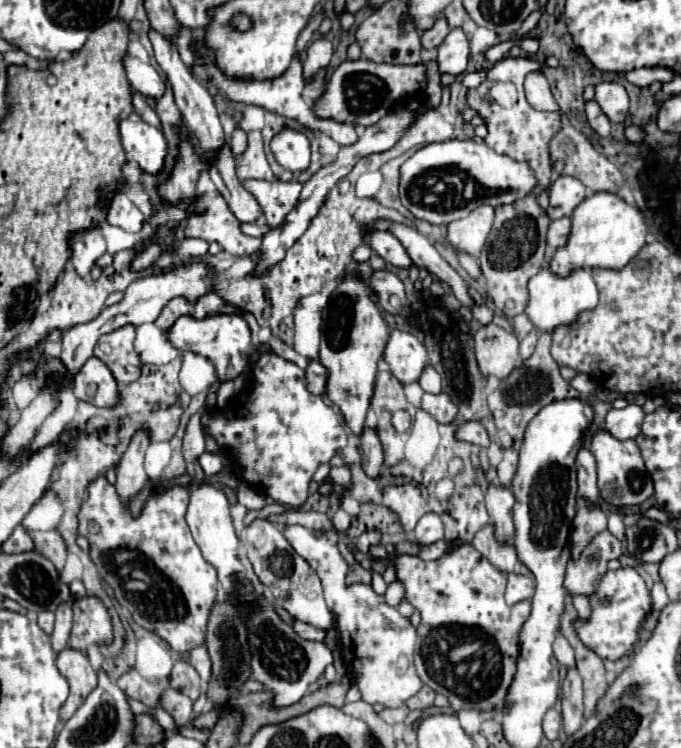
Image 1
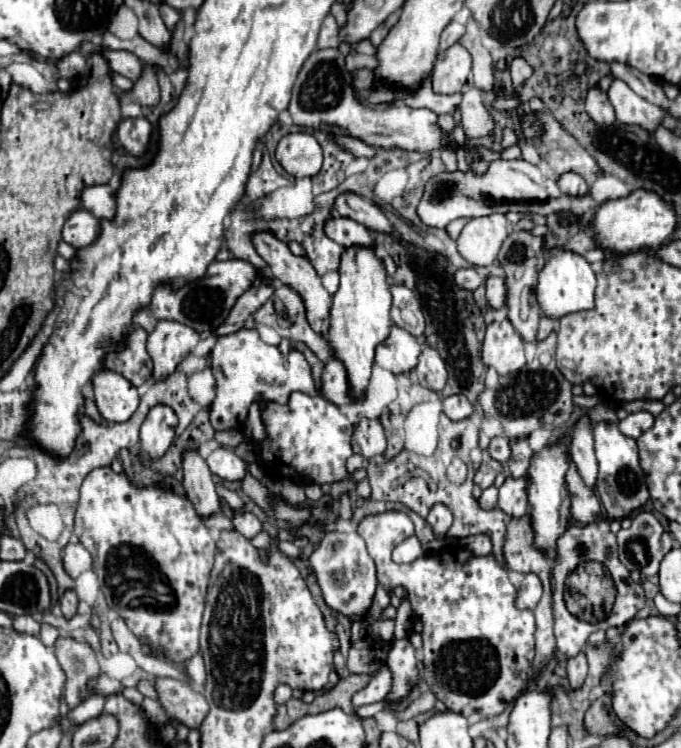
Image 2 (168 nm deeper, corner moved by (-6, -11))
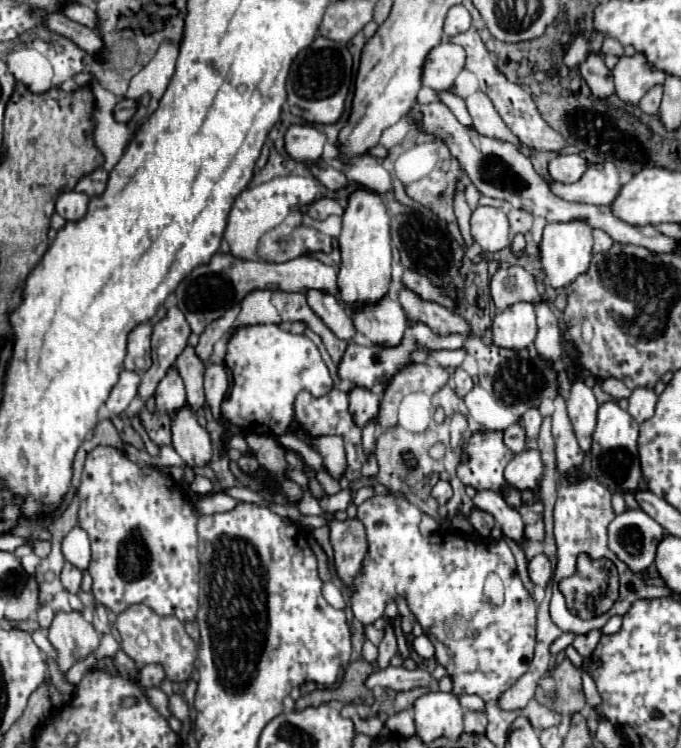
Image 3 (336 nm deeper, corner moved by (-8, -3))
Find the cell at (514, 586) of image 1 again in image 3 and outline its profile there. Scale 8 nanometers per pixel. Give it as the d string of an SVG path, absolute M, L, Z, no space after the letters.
M535 555L531 561L529 561L529 577L535 585L541 585L545 587L547 581L551 579L551 561L547 559L547 555Z

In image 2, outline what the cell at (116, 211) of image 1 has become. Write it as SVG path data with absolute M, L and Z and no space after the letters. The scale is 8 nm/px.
M97 185L97 187L87 187L81 195L85 201L85 209L93 213L97 219L107 219L113 221L117 213L117 197L115 189L109 185Z

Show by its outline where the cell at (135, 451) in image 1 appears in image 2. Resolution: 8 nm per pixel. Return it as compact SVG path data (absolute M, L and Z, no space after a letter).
M157 405L153 411L149 411L147 419L141 425L141 451L147 455L149 461L157 461L165 455L169 445L173 443L177 427L177 417L171 407Z

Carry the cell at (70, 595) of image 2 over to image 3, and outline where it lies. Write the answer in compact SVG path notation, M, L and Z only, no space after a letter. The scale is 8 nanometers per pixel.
M65 561L65 567L61 571L61 581L63 581L63 587L71 593L77 593L81 589L81 569L77 569L75 565L67 563Z

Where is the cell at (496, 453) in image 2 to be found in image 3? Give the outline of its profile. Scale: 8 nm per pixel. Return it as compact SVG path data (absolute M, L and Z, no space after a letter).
M513 423L509 429L505 429L503 441L507 443L507 447L511 447L513 453L521 453L527 449L527 435L521 423Z

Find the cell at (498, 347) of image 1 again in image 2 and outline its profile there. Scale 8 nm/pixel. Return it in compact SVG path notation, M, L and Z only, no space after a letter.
M509 321L487 325L481 355L485 367L493 367L499 375L515 373L525 365L523 339Z

